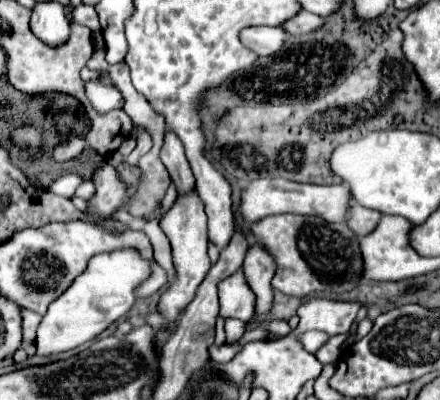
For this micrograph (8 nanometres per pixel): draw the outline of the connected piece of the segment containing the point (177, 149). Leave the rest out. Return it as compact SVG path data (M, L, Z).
M166 134L164 146L160 152L160 160L166 166L170 180L176 186L176 194L178 196L188 194L194 188L194 176L192 176L188 160L184 156L184 146L174 134Z

